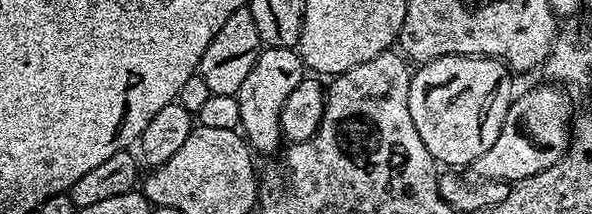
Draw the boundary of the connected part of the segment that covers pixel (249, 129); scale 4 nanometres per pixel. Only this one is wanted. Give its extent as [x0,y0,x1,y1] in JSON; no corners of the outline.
[235,46,306,155]

